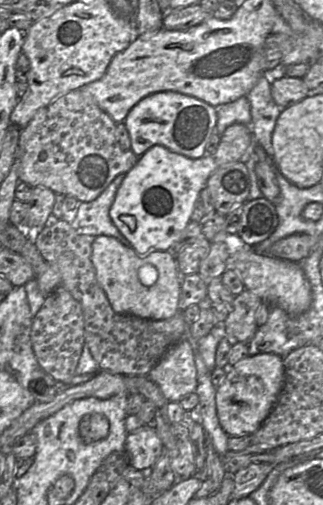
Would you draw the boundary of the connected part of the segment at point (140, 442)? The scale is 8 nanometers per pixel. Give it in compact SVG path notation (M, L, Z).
M151 424L127 434L125 453L132 468L149 472L163 452L164 445Z

